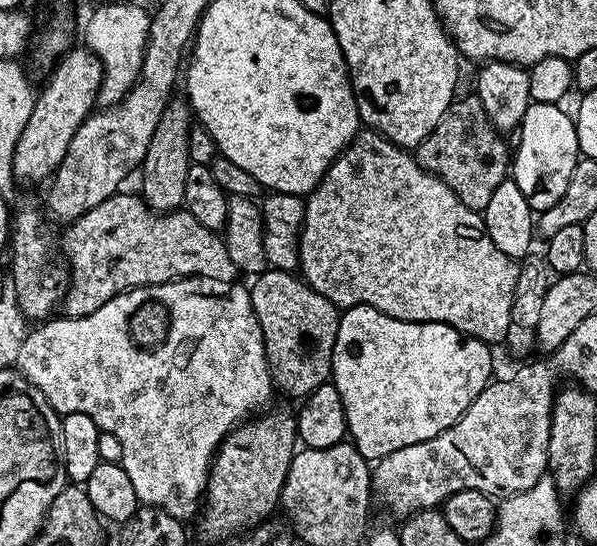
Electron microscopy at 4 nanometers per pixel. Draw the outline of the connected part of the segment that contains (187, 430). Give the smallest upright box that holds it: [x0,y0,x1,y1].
[17,277,273,521]

